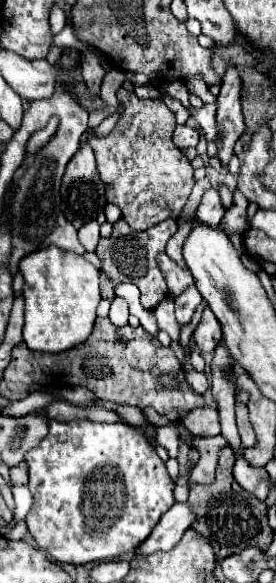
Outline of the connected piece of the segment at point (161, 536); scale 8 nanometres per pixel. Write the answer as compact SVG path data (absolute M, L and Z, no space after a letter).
M176 502L160 518L160 524L154 528L150 538L140 544L138 554L152 554L158 552L158 548L160 550L174 548L194 520L196 520L196 512L192 510L192 506L188 502Z

